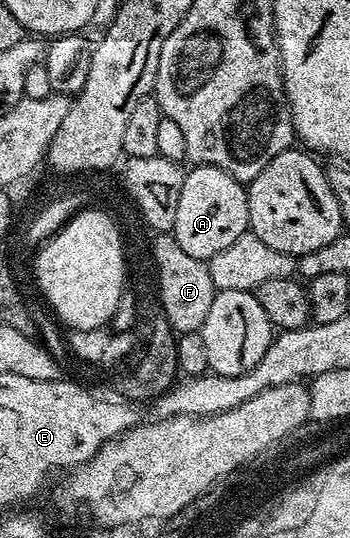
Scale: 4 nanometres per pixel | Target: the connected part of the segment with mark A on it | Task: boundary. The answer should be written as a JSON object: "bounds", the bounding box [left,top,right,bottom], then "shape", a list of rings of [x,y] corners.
{"bounds":[172,165,249,261],"shape":[[[194,165],[186,171],[172,232],[184,253],[208,261],[216,253],[220,253],[220,249],[228,249],[228,245],[232,245],[236,237],[245,233],[249,225],[248,197],[243,184],[224,173],[224,169]]]}

